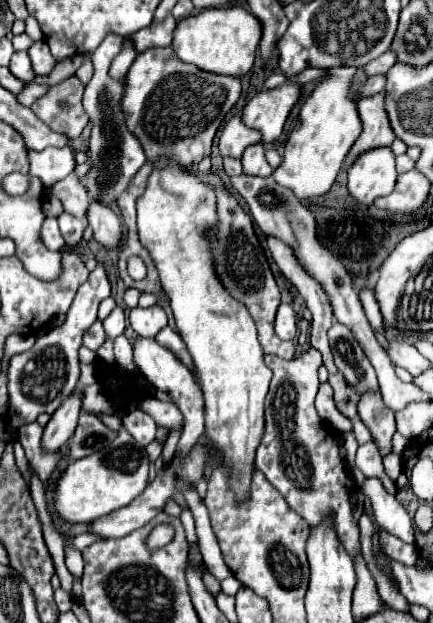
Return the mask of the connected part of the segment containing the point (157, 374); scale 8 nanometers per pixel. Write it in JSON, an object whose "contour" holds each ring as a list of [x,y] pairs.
{"contour":[[[139,339],[135,343],[133,355],[135,355],[135,365],[141,371],[141,375],[155,389],[167,393],[185,417],[185,427],[183,427],[183,433],[181,433],[181,439],[179,439],[176,449],[177,456],[184,458],[188,453],[191,453],[191,449],[195,447],[195,443],[203,435],[203,397],[201,397],[199,389],[195,389],[195,381],[191,377],[191,371],[173,353],[167,353],[167,349],[159,347],[153,339]]]}

